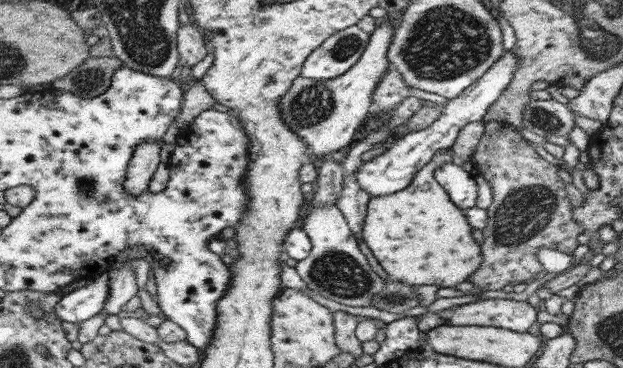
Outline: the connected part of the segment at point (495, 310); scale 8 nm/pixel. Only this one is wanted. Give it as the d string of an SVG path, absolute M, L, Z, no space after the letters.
M481 300L438 313L447 319L445 325L485 325L507 328L519 332L535 330L537 310L527 302L517 300Z

